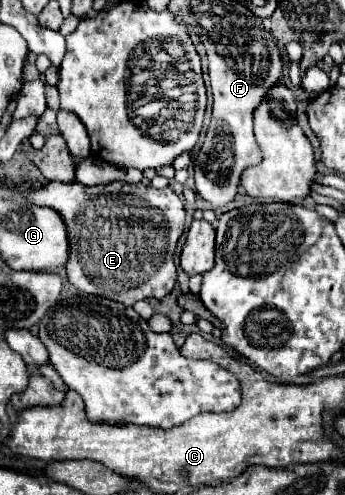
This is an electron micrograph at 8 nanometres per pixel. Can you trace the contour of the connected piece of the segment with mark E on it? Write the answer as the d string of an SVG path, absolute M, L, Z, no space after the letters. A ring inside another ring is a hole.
M47 183L45 191L33 191L29 201L35 205L51 207L63 215L69 229L71 241L71 257L65 265L69 283L83 293L99 295L127 307L135 305L141 299L163 299L177 281L175 267L175 249L177 241L185 229L185 205L173 193L171 187L155 189L151 185L63 185L63 183Z

